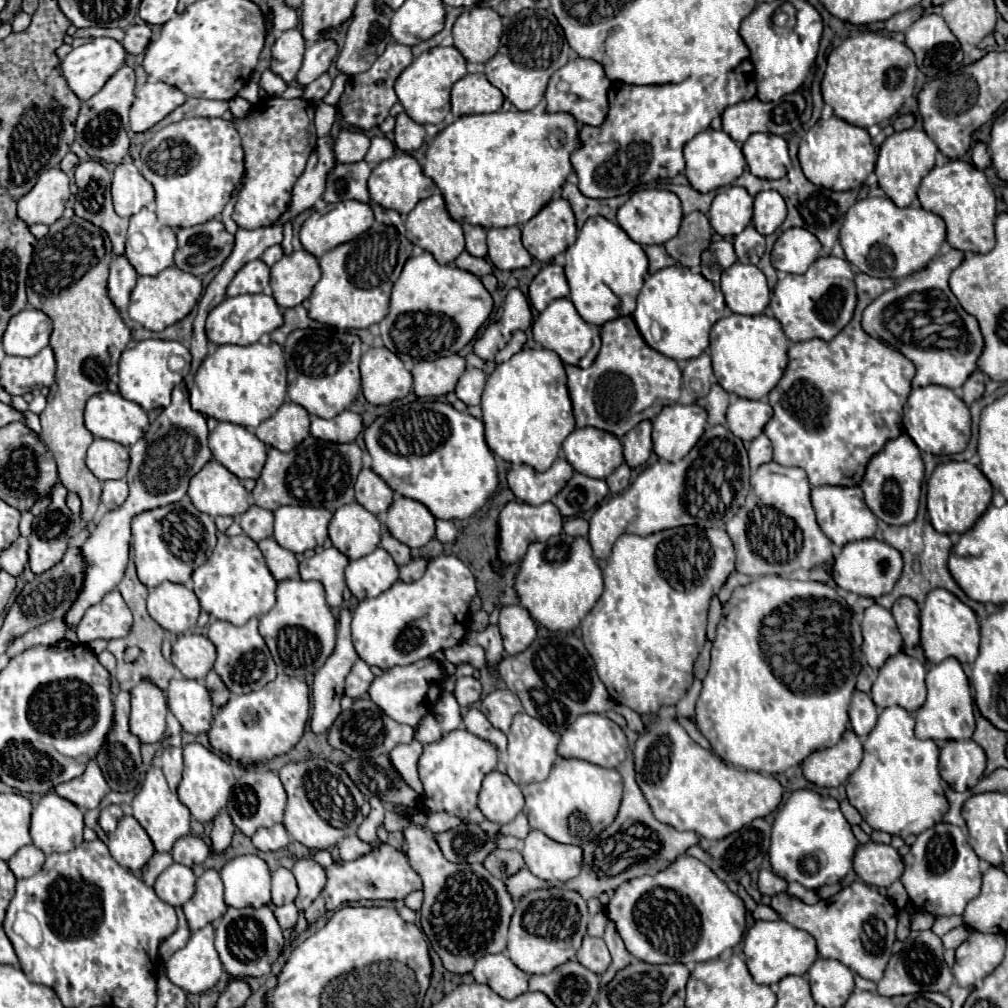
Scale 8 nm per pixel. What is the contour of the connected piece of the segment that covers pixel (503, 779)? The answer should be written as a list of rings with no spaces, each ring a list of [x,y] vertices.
[[[497,770],[483,778],[479,792],[479,810],[483,816],[495,824],[511,822],[523,810],[523,794],[519,786]]]

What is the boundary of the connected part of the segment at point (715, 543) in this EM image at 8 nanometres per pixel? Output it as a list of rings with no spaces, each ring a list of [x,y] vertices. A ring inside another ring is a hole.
[[[679,526],[649,536],[623,534],[603,570],[605,590],[593,610],[581,622],[583,644],[595,662],[601,682],[617,704],[625,704],[641,716],[657,714],[663,706],[675,706],[693,684],[693,664],[705,646],[709,602],[735,572],[735,548],[723,528]]]

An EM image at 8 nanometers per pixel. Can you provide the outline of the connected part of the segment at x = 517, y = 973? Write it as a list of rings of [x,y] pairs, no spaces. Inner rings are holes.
[[[485,954],[479,958],[479,962],[475,962],[471,974],[475,982],[491,986],[495,994],[507,1000],[513,1000],[519,994],[527,992],[529,976],[519,970],[505,954]]]

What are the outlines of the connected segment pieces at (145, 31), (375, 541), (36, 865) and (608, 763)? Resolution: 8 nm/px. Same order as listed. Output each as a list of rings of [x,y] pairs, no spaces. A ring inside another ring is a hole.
[[[133,24],[131,28],[127,28],[127,36],[123,38],[123,48],[129,54],[141,54],[145,52],[147,44],[151,42],[151,30],[147,24]]]
[[[353,502],[333,514],[329,522],[329,538],[349,560],[357,560],[379,546],[381,524],[375,514]]]
[[[29,844],[29,846],[23,846],[21,850],[17,850],[7,864],[17,878],[29,878],[31,874],[41,870],[43,862],[45,862],[45,854],[37,846]]]
[[[583,714],[579,716],[563,734],[557,746],[557,754],[561,758],[581,758],[587,760],[591,764],[603,766],[603,768],[617,768],[623,758],[627,756],[627,738],[623,734],[623,730],[609,720],[603,714]]]

